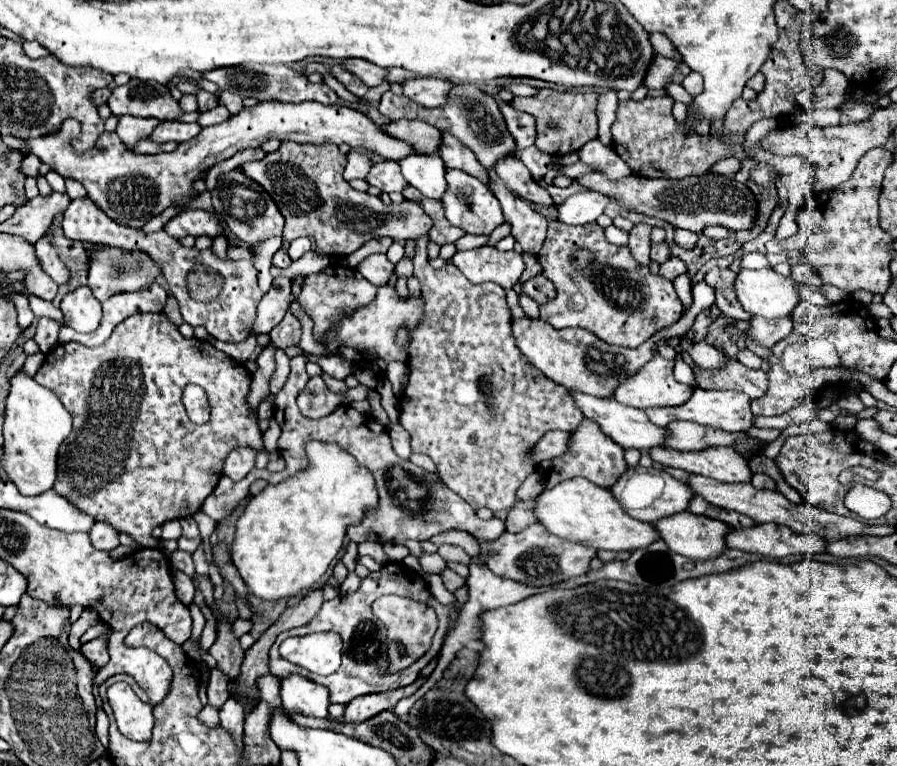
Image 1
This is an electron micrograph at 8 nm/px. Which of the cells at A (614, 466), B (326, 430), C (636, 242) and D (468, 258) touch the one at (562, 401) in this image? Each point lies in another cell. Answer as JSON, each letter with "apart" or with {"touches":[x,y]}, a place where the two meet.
{"A":{"touches":[577,426]},"B":{"touches":[454,491]},"C":"apart","D":{"touches":[473,282]}}

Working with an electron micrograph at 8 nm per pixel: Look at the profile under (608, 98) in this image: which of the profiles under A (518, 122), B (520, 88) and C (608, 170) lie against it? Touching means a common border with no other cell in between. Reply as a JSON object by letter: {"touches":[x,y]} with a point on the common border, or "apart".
{"A":"apart","B":"apart","C":{"touches":[602,142]}}

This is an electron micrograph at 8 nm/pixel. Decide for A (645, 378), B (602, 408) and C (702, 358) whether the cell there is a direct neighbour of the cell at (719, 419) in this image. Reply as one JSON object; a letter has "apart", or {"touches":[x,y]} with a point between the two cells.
{"A":{"touches":[672,406]},"B":{"touches":[652,422]},"C":"apart"}

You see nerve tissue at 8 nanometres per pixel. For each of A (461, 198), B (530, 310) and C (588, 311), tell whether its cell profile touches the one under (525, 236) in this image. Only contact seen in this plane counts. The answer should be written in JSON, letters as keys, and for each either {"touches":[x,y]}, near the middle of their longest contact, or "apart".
{"A":{"touches":[498,201]},"B":"apart","C":{"touches":[544,239]}}

